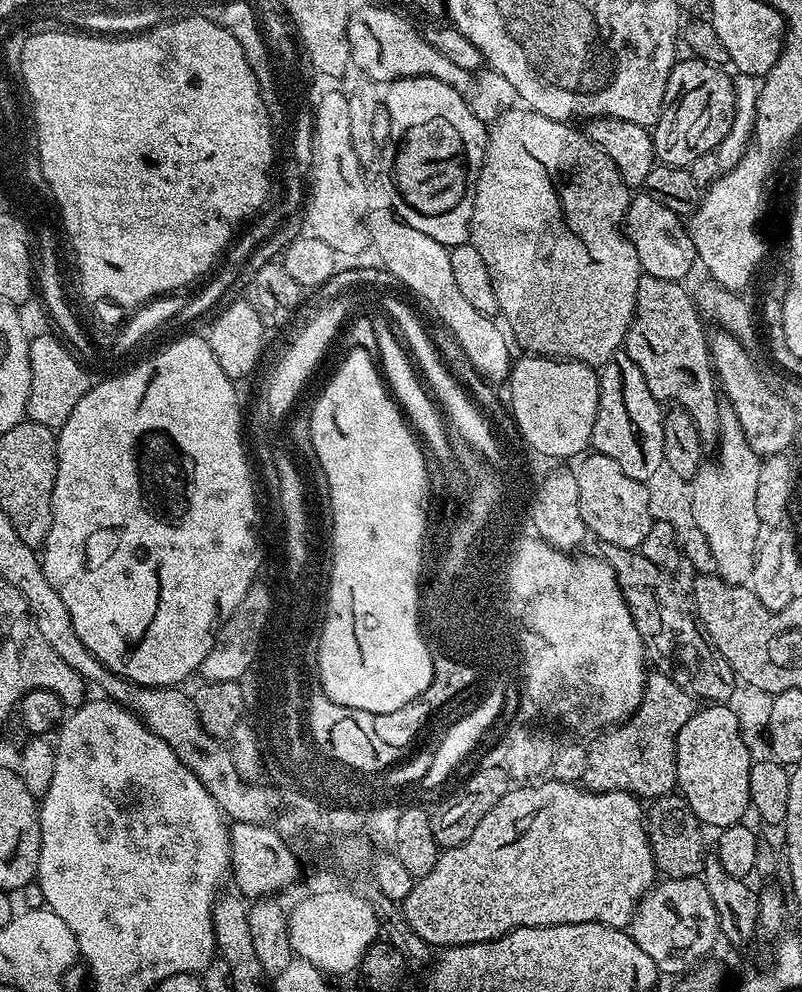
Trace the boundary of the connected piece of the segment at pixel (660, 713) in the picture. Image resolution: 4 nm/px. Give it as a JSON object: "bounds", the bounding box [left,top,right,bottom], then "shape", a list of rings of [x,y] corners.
{"bounds":[582,671,694,798],"shape":[[[653,671],[651,675],[645,679],[644,682],[644,696],[640,699],[640,705],[634,710],[632,716],[629,716],[627,720],[622,724],[617,724],[607,730],[601,731],[599,734],[591,737],[592,744],[587,745],[588,750],[588,765],[586,766],[586,774],[582,781],[583,787],[587,788],[590,792],[630,792],[637,798],[655,798],[658,796],[669,795],[676,788],[676,735],[678,730],[682,730],[682,726],[686,726],[686,722],[692,717],[694,711],[694,697],[688,689],[682,686],[676,686],[674,682],[666,678],[662,673]]]}

